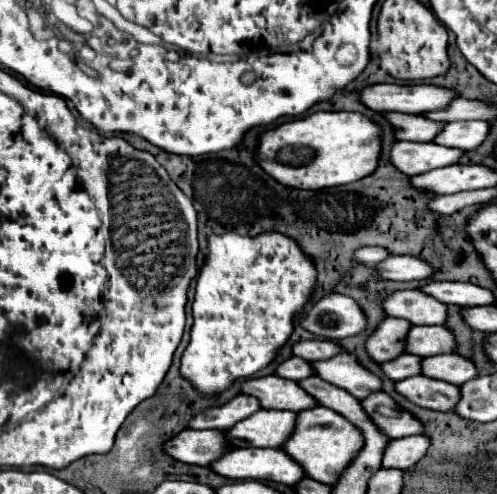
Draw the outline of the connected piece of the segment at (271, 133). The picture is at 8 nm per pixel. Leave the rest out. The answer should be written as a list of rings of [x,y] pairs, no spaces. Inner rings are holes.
[[[317,111],[311,113],[305,119],[283,123],[275,129],[269,129],[261,135],[261,145],[257,147],[257,163],[281,185],[295,187],[295,189],[325,189],[345,183],[355,183],[367,175],[371,175],[377,169],[377,163],[381,159],[381,139],[383,129],[379,123],[369,119],[363,113],[349,113],[349,111]],[[283,147],[291,147],[291,163],[283,163],[279,159],[279,153]]]

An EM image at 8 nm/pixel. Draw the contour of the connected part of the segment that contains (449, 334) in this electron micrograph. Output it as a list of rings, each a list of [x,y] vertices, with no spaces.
[[[419,325],[407,335],[407,353],[419,357],[431,357],[439,353],[451,353],[457,349],[453,331],[445,325]]]

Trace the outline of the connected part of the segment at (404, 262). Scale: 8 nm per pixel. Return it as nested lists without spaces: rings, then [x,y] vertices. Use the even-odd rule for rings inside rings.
[[[391,255],[383,263],[379,263],[379,275],[383,279],[393,281],[413,281],[413,279],[431,279],[437,269],[421,259],[421,257],[407,257],[407,255]]]

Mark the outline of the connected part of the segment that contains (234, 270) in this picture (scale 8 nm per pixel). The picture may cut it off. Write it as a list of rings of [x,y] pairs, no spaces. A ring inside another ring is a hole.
[[[227,231],[223,235],[211,235],[207,257],[196,278],[193,303],[195,323],[191,327],[191,341],[181,357],[182,377],[187,379],[203,397],[213,397],[229,389],[239,377],[251,377],[259,369],[265,369],[271,361],[275,361],[279,349],[289,341],[294,330],[295,317],[301,315],[303,307],[315,293],[317,275],[319,271],[313,263],[313,257],[303,253],[299,243],[293,237],[287,237],[285,233],[267,231],[255,237],[247,237],[235,231]],[[291,283],[297,283],[299,289],[291,289]]]

